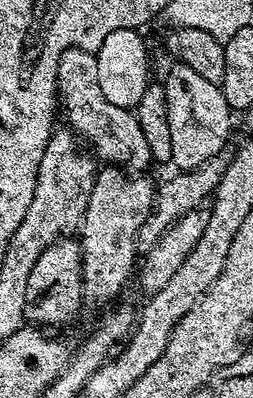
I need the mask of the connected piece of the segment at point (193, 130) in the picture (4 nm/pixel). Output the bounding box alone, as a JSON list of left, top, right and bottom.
[162,62,233,170]

